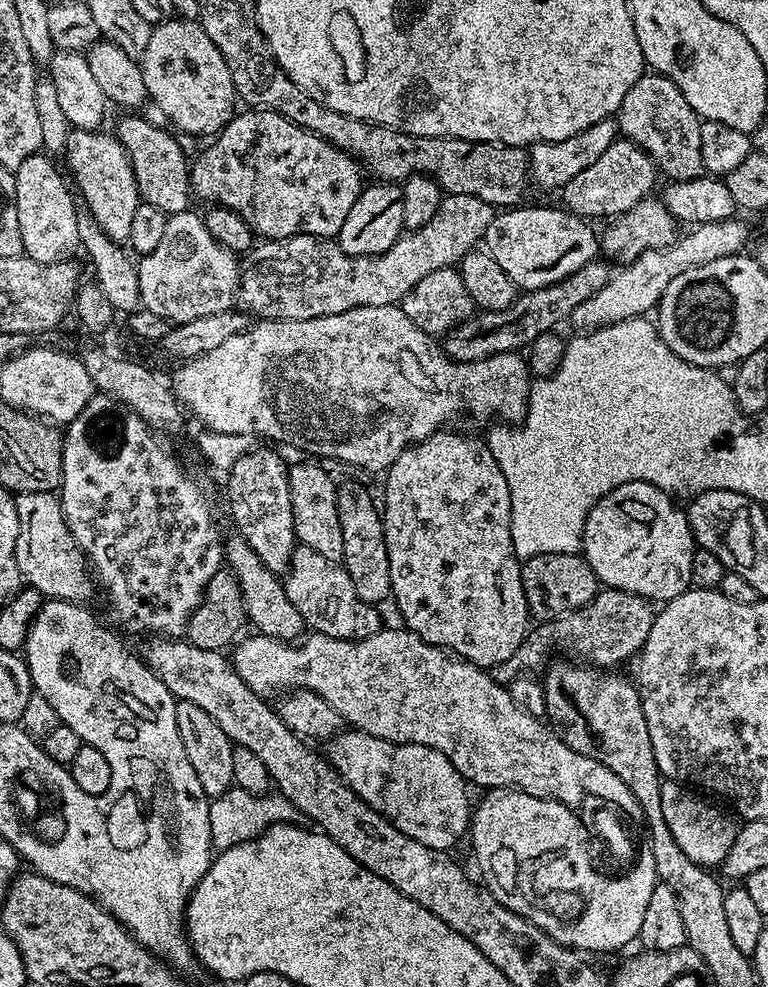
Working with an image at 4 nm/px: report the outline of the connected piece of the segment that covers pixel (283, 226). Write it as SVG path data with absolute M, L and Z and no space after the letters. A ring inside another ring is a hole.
M267 110L248 111L252 112L233 115L209 143L213 144L197 160L191 161L191 191L221 208L236 211L253 233L265 241L303 235L339 237L342 222L346 222L346 214L350 214L350 206L354 206L366 184L360 177L361 165L330 141L290 122L285 116Z

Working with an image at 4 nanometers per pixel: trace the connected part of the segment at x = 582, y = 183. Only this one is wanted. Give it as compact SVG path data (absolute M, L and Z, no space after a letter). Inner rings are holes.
M618 138L592 165L586 166L566 182L562 196L566 208L575 216L608 216L615 218L630 210L638 202L649 199L653 195L652 187L656 184L658 169L654 161L646 155L634 142Z

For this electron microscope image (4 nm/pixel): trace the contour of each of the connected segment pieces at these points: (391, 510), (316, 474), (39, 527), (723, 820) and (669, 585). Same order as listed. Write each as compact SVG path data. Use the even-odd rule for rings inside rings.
M437 430L425 440L418 440L408 445L404 452L386 470L388 481L384 484L384 504L382 500L382 519L384 535L388 546L390 562L390 582L392 583L391 599L396 600L396 608L400 611L403 627L418 634L427 644L445 649L461 660L469 660L479 668L491 670L496 665L506 662L519 648L530 629L530 613L526 594L522 586L520 570L521 561L512 545L512 511L510 510L510 486L506 486L506 474L498 466L494 454L490 454L487 443L483 439L475 440L472 436L463 436L460 432L443 432Z
M292 464L288 470L290 486L290 502L292 503L292 523L295 539L303 547L318 550L322 558L333 562L343 561L344 543L342 542L342 526L338 522L336 506L337 485L316 464Z
M24 492L15 497L16 512L20 516L21 527L16 539L16 565L20 567L23 579L28 580L44 595L44 598L87 601L87 596L94 592L94 576L83 550L76 545L74 534L68 527L62 510L61 499L53 492Z
M665 779L662 783L660 814L664 822L663 827L682 848L682 852L696 864L707 868L714 867L714 864L721 865L737 840L740 829L737 819L730 812L728 814L698 797L701 795L688 791L679 781Z
M635 480L610 490L610 494L606 494L593 506L584 523L582 555L605 589L633 592L653 602L667 602L688 591L692 584L690 562L694 541L688 517L681 509L680 512L676 509L675 502L661 488Z

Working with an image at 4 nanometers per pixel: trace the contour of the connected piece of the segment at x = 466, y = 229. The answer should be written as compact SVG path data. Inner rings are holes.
M466 194L445 195L434 218L430 218L426 226L419 228L415 235L401 235L400 239L394 242L394 246L390 246L388 253L393 262L395 288L410 290L418 286L418 282L422 282L426 274L459 265L463 257L483 241L493 215L493 205L482 202L482 198L474 198ZM412 236L416 236L416 240Z

